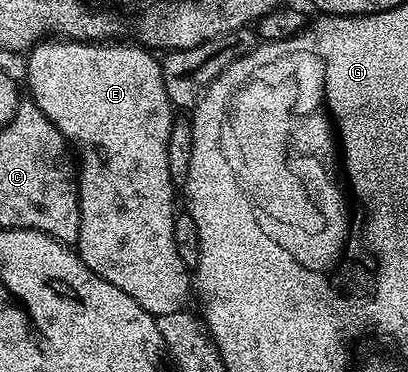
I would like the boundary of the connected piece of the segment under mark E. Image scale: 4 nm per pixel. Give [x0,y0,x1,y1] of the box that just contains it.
[26,40,192,315]

